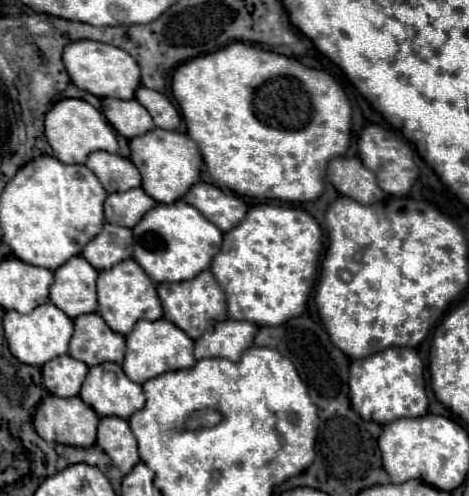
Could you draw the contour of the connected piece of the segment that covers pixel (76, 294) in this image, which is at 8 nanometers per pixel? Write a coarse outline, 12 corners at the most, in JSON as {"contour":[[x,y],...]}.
{"contour":[[82,256],[54,272],[50,302],[72,320],[96,312],[98,272]]}

